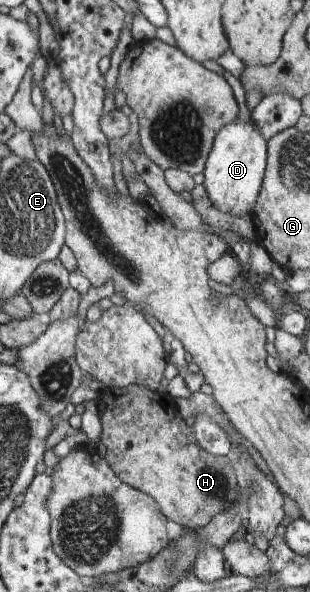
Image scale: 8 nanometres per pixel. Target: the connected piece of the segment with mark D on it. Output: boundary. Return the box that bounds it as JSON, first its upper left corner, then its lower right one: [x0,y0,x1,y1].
[204,118,268,215]

